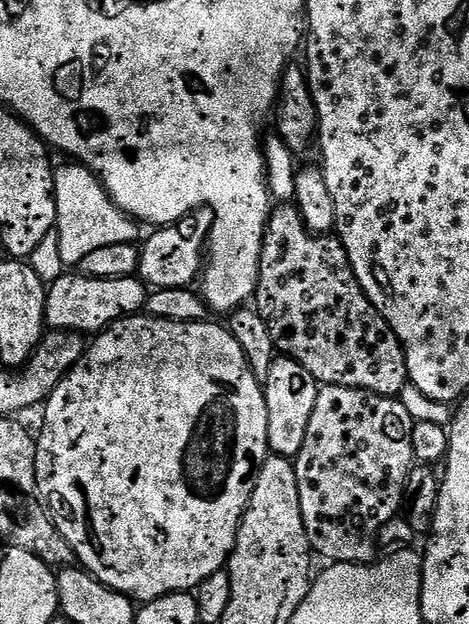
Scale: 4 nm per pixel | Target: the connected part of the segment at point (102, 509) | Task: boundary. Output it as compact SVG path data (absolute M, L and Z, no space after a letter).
M147 314L125 316L95 337L84 349L84 356L70 374L50 394L43 405L44 425L36 442L36 486L56 519L56 529L72 547L73 557L84 571L101 580L108 588L129 596L134 602L147 602L175 592L192 592L216 571L227 565L236 548L240 519L248 508L250 494L258 482L258 474L268 460L268 411L261 381L252 373L242 346L227 327L213 322L187 324L154 318Z

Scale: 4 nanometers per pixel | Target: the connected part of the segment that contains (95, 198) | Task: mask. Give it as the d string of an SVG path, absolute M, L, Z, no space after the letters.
M64 162L54 172L54 198L56 199L56 226L54 241L60 247L60 260L64 264L79 266L86 254L102 246L136 244L141 239L141 225L120 209L104 188L96 173L79 162Z

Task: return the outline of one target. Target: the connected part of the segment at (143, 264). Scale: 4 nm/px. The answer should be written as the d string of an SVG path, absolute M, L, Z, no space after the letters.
M197 208L173 224L157 227L148 241L143 241L140 248L139 279L153 289L186 288L195 285L206 263L206 245L212 235L212 225L216 215L211 208Z

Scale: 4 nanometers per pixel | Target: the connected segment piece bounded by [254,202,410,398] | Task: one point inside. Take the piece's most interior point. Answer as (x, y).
(308, 295)

